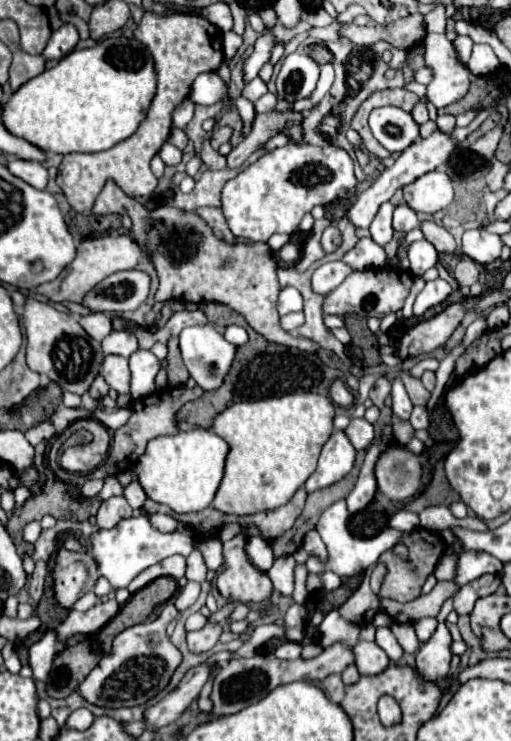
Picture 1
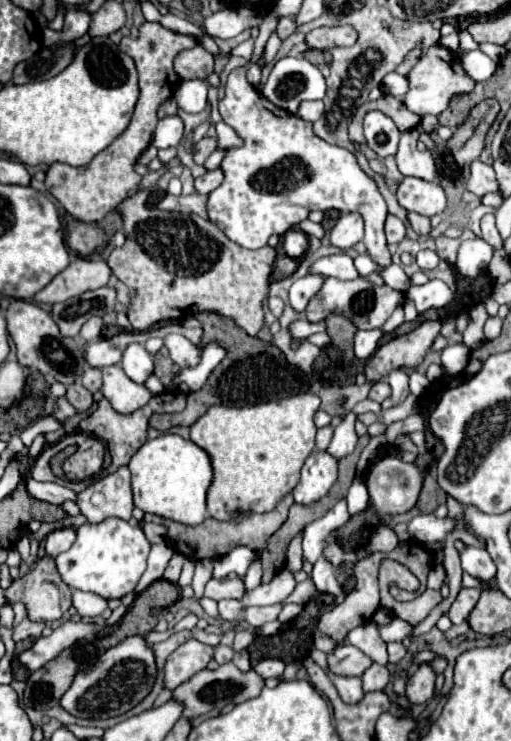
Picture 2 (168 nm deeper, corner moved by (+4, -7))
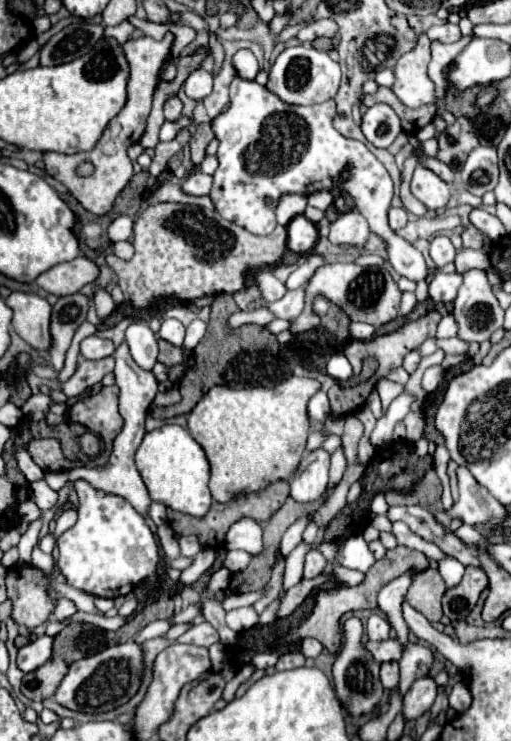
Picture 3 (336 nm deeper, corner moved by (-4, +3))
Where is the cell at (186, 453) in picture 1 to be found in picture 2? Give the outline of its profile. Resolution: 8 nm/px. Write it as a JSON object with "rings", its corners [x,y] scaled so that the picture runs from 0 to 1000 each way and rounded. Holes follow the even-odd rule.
{"rings":[[[319,586],[303,594],[288,594],[252,623],[260,648],[264,683],[280,691],[307,694],[366,710],[386,710],[405,699],[401,669],[417,648],[413,618],[374,594],[346,586]]]}

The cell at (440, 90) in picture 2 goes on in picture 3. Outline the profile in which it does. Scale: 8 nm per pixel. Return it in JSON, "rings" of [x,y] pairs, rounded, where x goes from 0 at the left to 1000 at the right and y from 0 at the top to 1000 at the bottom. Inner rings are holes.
{"rings":[[[824,49],[816,62],[789,73],[773,89],[773,113],[769,124],[777,132],[800,143],[820,146],[828,140],[851,140],[851,111],[836,100],[836,89],[843,84],[843,54],[836,49]]]}

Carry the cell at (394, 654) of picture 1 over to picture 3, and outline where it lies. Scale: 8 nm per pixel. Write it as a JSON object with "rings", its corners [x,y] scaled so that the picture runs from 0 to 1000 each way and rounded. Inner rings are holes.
{"rings":[[[730,829],[730,831],[722,834],[714,850],[718,850],[722,864],[757,864],[757,861],[761,861],[761,850],[765,850],[765,845],[761,845],[761,839],[757,839],[753,834]]]}

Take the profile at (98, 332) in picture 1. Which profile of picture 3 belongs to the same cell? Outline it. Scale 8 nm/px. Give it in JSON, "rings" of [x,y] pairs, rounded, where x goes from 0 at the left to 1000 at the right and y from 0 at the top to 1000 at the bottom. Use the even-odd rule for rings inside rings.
{"rings":[[[194,391],[194,394],[182,399],[182,410],[186,410],[190,426],[194,426],[198,432],[205,432],[205,429],[225,418],[225,408],[217,405],[217,397],[205,394],[205,391]]]}

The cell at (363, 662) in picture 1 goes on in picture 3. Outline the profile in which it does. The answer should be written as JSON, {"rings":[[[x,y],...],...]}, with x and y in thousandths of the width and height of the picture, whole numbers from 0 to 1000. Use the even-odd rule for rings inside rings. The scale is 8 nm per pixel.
{"rings":[[[750,893],[746,896],[746,923],[757,931],[777,928],[781,920],[781,896],[777,893]]]}

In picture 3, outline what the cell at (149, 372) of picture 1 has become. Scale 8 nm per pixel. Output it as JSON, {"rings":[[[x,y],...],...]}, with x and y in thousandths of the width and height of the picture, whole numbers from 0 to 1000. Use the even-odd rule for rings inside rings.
{"rings":[[[264,435],[249,443],[245,459],[252,464],[256,480],[260,486],[280,497],[280,499],[299,499],[303,489],[307,489],[307,456],[295,448],[295,443],[284,435]]]}

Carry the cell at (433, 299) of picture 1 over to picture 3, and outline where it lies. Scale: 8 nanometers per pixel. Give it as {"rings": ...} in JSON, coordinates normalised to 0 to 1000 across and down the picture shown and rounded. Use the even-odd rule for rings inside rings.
{"rings":[[[859,364],[840,381],[840,402],[847,408],[886,408],[894,402],[898,386],[902,386],[902,372],[894,367],[871,370]]]}

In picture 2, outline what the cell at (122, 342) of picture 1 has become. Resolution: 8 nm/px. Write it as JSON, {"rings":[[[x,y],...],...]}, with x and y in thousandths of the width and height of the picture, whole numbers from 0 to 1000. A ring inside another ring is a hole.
{"rings":[[[182,459],[170,464],[166,486],[178,497],[205,497],[237,489],[237,472],[225,470],[213,459]]]}

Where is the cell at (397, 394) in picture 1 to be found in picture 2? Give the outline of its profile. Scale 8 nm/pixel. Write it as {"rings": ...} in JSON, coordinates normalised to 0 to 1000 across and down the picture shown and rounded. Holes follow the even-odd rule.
{"rings":[[[769,499],[753,513],[765,518],[769,532],[746,545],[750,553],[785,545],[785,543],[796,537],[796,532],[800,532],[800,507],[796,507],[793,499]]]}

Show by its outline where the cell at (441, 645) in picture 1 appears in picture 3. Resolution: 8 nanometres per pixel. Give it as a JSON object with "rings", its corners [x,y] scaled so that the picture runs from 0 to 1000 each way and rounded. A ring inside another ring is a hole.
{"rings":[[[828,912],[808,920],[800,934],[789,942],[789,966],[793,972],[820,969],[832,958],[843,955],[847,945],[855,939],[855,923],[843,912]]]}

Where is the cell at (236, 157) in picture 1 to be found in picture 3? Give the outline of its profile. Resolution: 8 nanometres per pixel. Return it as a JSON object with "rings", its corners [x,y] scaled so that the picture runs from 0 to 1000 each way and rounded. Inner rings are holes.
{"rings":[[[382,229],[370,238],[370,243],[358,246],[358,256],[370,259],[370,262],[382,262],[382,265],[397,265],[397,262],[409,262],[413,248],[417,248],[417,238],[409,238],[393,229]]]}

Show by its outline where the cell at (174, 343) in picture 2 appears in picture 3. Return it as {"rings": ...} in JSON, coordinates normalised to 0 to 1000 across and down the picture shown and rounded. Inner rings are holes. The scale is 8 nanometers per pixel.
{"rings":[[[327,429],[319,432],[315,437],[315,445],[311,445],[311,453],[327,462],[335,462],[339,467],[358,467],[358,456],[362,456],[362,440],[342,432],[342,429]]]}

